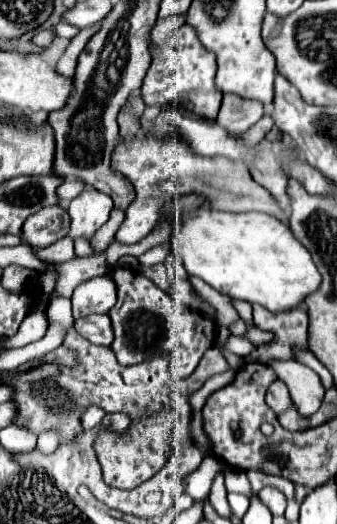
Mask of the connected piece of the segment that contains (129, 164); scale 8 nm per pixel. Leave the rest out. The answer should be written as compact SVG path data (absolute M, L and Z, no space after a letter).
M119 136L119 142L111 156L111 170L121 172L135 188L135 200L125 212L125 220L117 232L117 240L123 244L135 244L141 238L145 238L159 220L159 210L163 208L163 202L169 202L177 192L189 194L189 192L201 192L207 196L211 208L215 210L227 210L227 212L265 212L275 216L279 222L289 224L287 214L279 208L277 200L269 190L259 186L247 166L243 162L235 162L223 156L201 156L193 152L187 142L167 136L167 138L153 138L153 136L141 136L135 140L125 140Z

